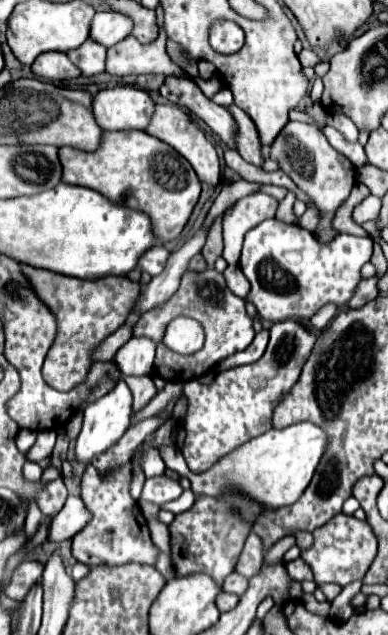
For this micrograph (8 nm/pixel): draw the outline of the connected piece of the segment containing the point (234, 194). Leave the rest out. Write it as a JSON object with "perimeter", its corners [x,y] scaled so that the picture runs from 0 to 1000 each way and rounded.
{"perimeter":[[[616,282],[616,285],[595,288],[595,291],[575,294],[575,298],[564,301],[559,313],[549,317],[549,326],[544,326],[544,329],[539,329],[539,335],[534,335],[528,354],[534,354],[534,357],[544,357],[549,345],[554,345],[559,339],[575,339],[575,335],[580,335],[580,329],[590,326],[590,320],[606,320],[606,317],[616,317],[621,310],[631,310],[631,307],[642,307],[642,304],[662,301],[662,294],[668,294],[668,288],[637,288],[631,282]]]}

